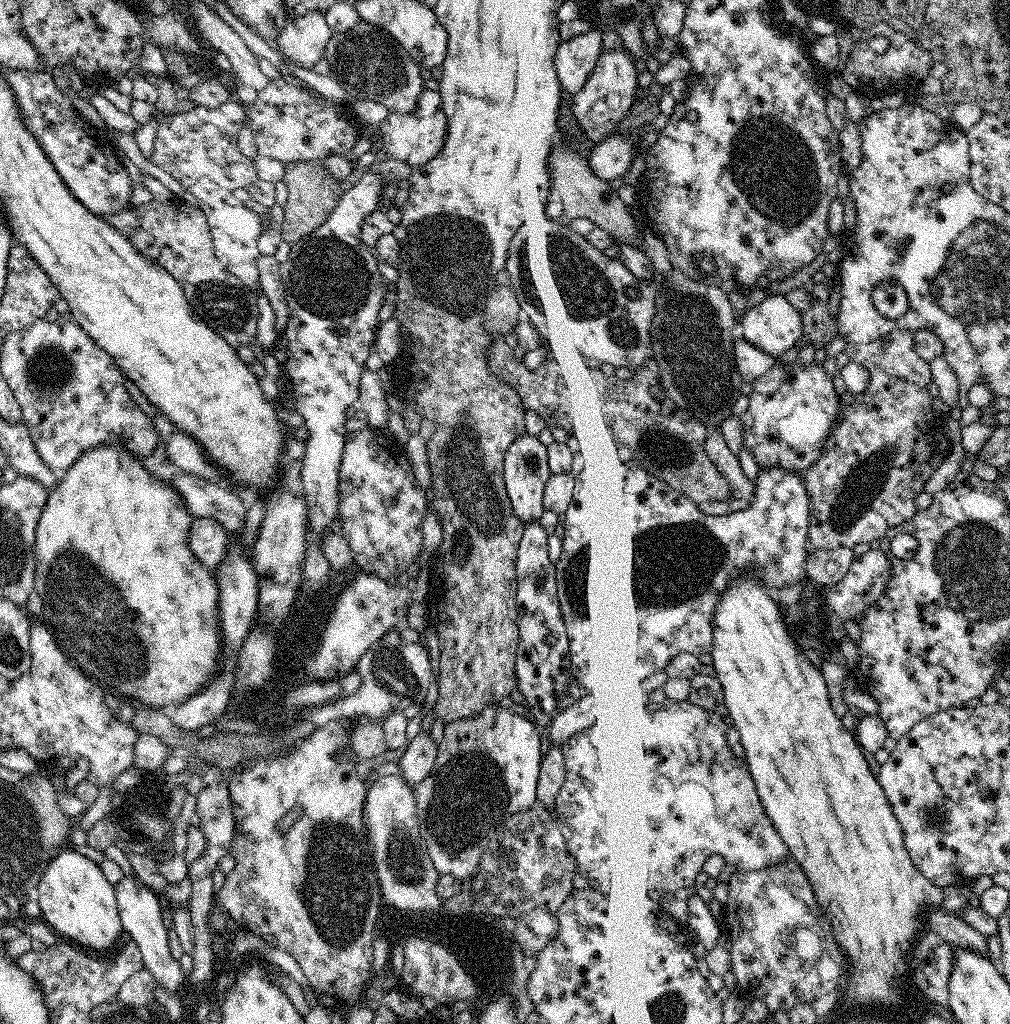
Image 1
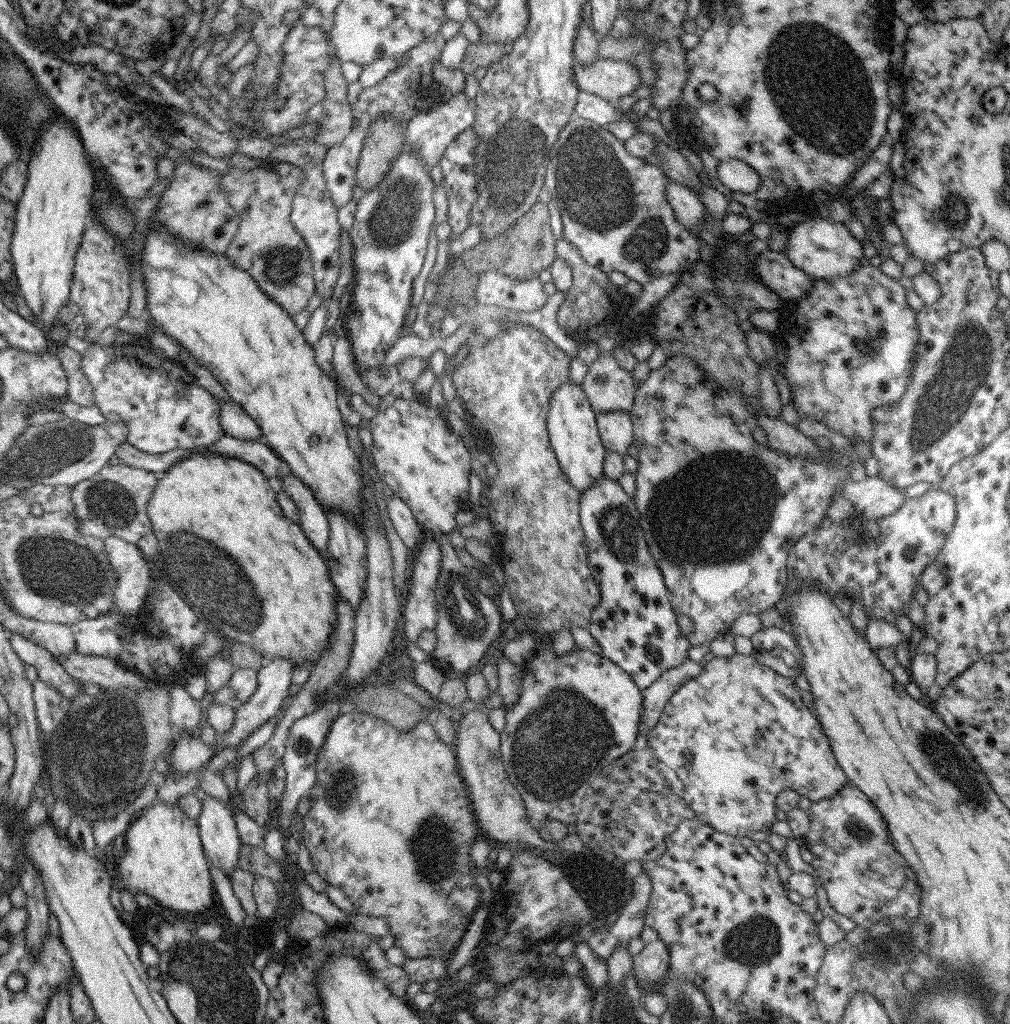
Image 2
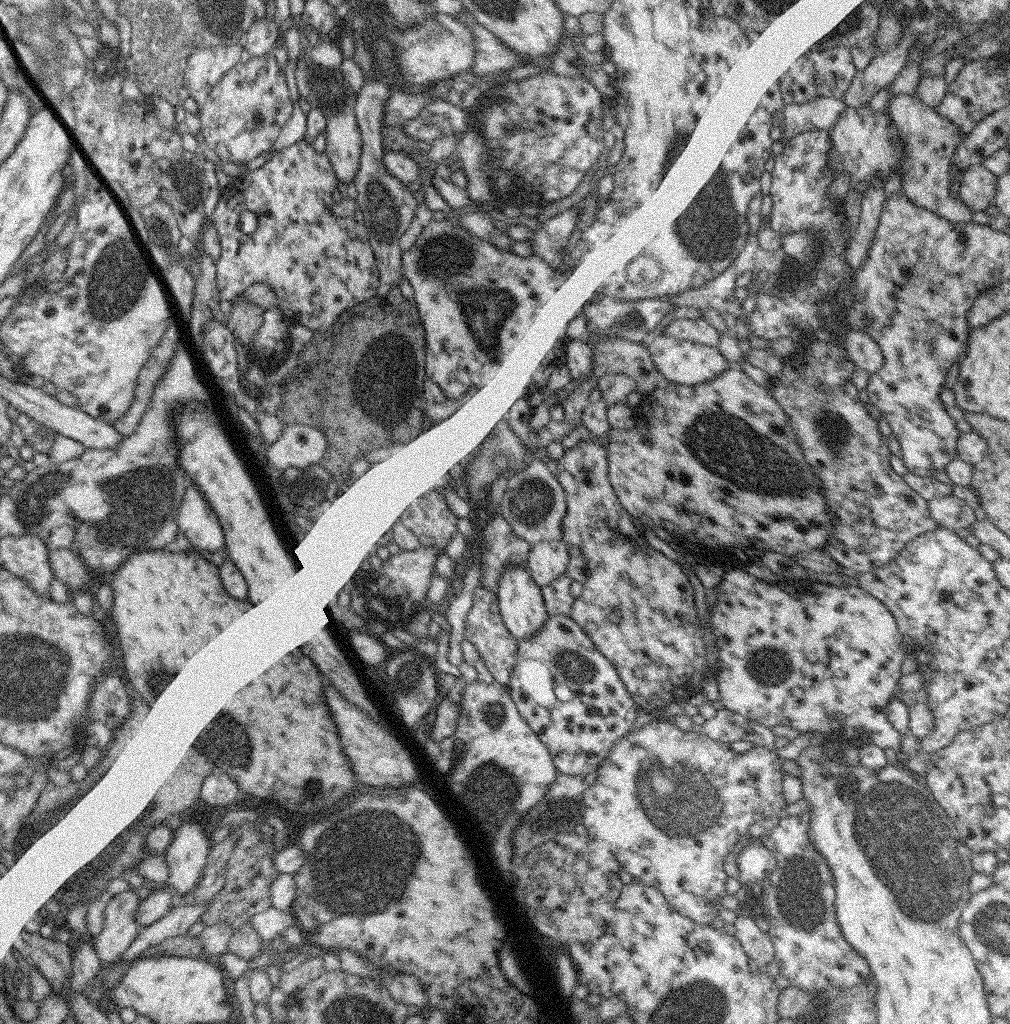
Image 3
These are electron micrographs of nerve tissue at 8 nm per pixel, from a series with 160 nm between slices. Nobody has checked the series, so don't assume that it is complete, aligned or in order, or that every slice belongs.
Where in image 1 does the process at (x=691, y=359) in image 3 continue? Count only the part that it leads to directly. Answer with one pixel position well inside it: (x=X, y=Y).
(x=775, y=326)

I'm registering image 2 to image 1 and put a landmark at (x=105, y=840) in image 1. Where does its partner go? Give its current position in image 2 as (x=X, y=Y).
(x=190, y=774)

